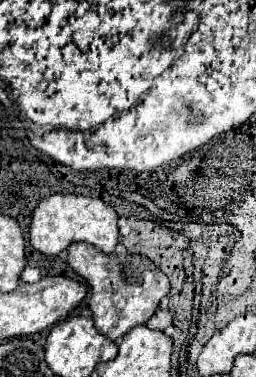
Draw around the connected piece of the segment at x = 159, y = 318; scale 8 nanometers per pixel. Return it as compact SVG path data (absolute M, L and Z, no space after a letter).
M157 309L155 311L155 315L145 323L149 329L157 329L157 331L165 331L169 325L171 325L171 321L173 321L173 315L169 313L169 311L161 311L161 309Z

